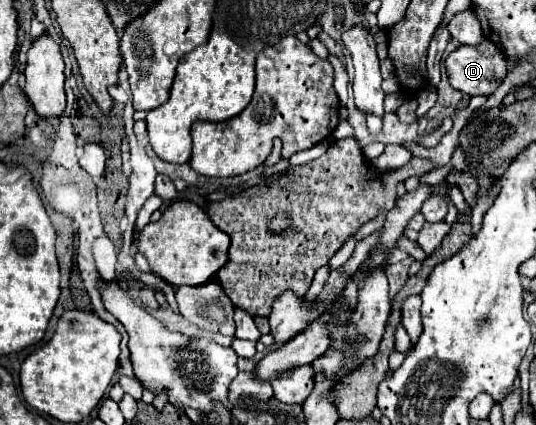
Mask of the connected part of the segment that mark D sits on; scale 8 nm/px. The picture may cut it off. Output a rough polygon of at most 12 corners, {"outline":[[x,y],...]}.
{"outline":[[493,42],[459,46],[445,60],[453,88],[491,96],[509,62]]}

